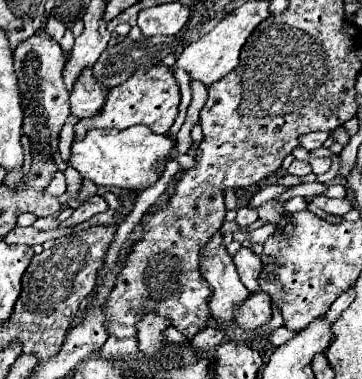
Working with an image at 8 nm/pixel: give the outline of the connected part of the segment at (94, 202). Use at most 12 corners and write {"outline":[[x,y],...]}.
{"outline":[[99,194],[85,200],[59,228],[75,226],[109,206]]}

